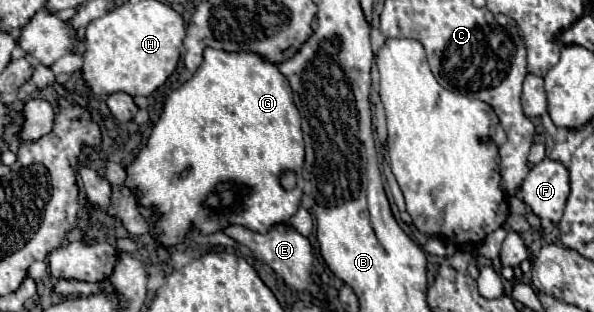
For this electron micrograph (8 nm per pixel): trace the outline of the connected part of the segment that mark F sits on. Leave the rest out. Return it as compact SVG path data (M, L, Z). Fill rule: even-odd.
M542 160L524 178L524 190L520 188L520 194L536 216L558 224L570 194L568 170L560 162Z

